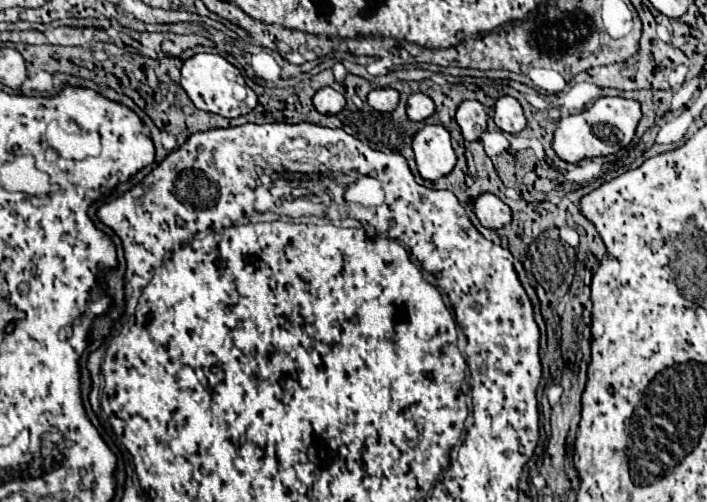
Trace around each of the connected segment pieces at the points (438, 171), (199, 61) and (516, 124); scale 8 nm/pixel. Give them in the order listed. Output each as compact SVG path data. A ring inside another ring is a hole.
M424 125L424 129L414 135L412 147L422 179L436 181L452 173L456 153L450 143L450 133L442 125Z
M198 53L198 55L190 57L190 59L186 59L184 65L182 65L182 81L180 81L180 85L184 87L184 91L188 93L188 97L192 99L192 103L198 109L218 113L222 117L246 115L258 103L256 93L246 85L246 81L240 75L240 71L234 65L230 65L224 57L212 55L212 53Z
M508 95L500 97L496 101L494 123L506 133L520 133L526 127L526 117L524 117L520 103L514 97L508 97Z

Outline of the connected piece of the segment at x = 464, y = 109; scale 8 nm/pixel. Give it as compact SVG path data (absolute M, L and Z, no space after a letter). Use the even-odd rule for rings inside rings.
M462 101L456 111L456 121L466 141L478 141L486 131L488 113L480 101Z

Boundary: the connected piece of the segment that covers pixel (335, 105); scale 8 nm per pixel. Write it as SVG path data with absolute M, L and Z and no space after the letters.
M324 87L314 95L314 107L322 115L336 115L344 109L344 105L346 105L346 99L342 97L342 93L338 93L330 87Z

